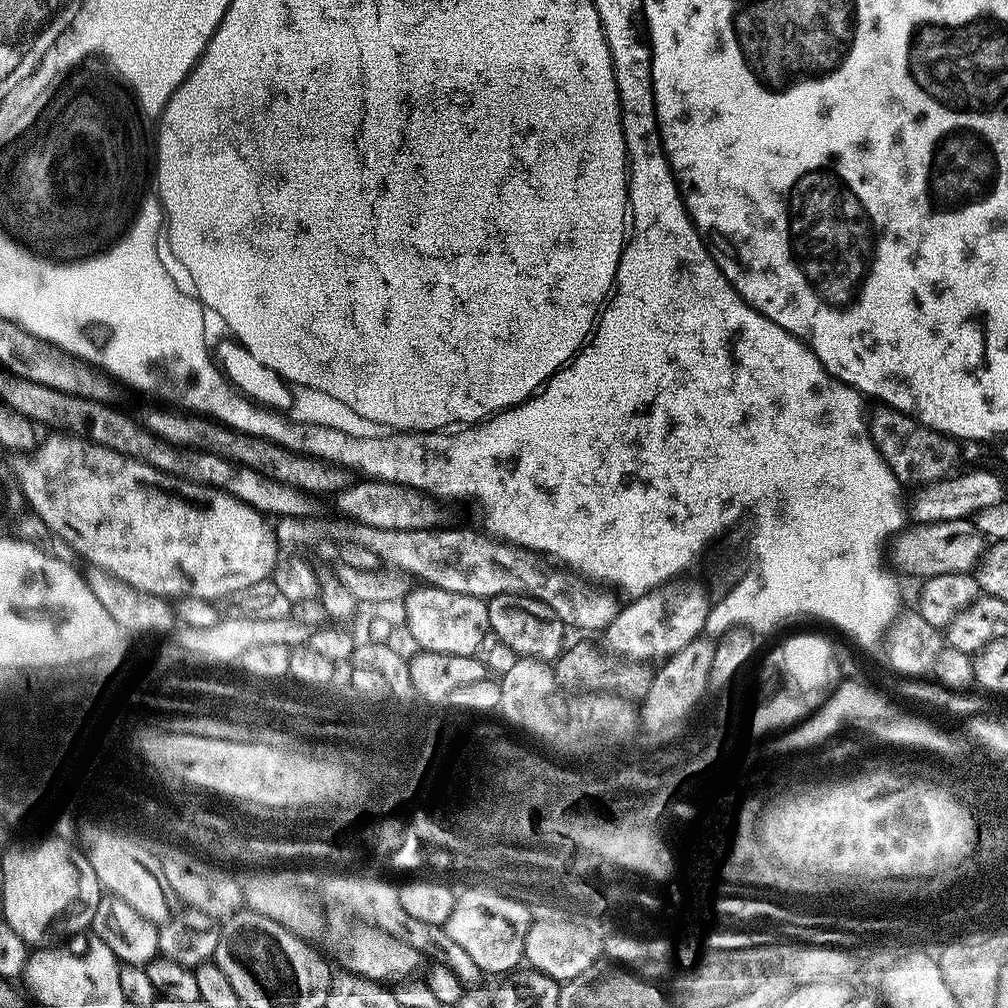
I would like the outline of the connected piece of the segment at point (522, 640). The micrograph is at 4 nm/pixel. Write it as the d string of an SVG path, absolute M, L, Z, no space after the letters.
M515 591L500 592L497 596L487 597L488 626L491 635L493 637L496 635L510 651L517 652L515 654L517 657L531 658L536 662L557 661L566 648L564 621L558 618L558 614L539 595Z

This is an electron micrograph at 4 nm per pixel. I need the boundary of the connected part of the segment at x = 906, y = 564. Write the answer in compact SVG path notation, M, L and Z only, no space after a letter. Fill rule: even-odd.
M971 519L917 524L895 533L891 541L892 564L908 576L927 578L938 574L972 572L980 563L986 547L986 537L977 530ZM912 527L912 528L911 528Z

